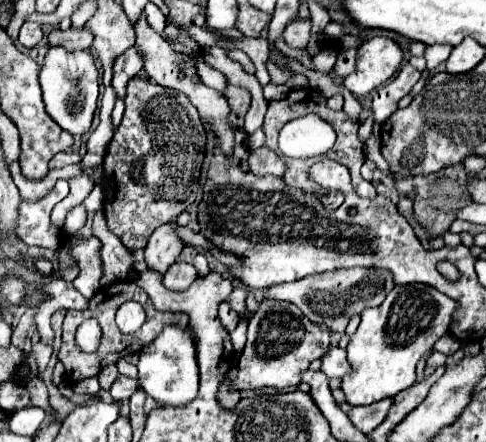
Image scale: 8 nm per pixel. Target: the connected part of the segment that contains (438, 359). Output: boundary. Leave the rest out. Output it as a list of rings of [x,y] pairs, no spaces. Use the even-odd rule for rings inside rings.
[[[433,352],[431,358],[427,360],[427,366],[425,366],[425,376],[431,376],[435,372],[437,366],[445,366],[447,364],[447,356],[441,354],[441,352]]]

